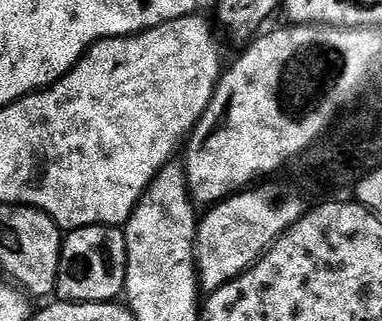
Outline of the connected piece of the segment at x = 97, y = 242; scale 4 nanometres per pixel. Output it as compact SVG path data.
M82 226L64 235L56 293L66 302L112 302L125 293L127 244L120 229Z

